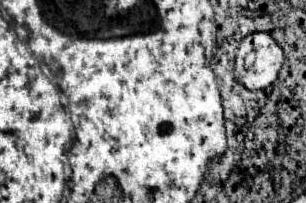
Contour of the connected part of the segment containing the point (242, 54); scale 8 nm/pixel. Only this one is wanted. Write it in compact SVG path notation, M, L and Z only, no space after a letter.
M266 32L246 36L236 52L236 80L248 90L268 88L276 82L284 64L284 52Z

